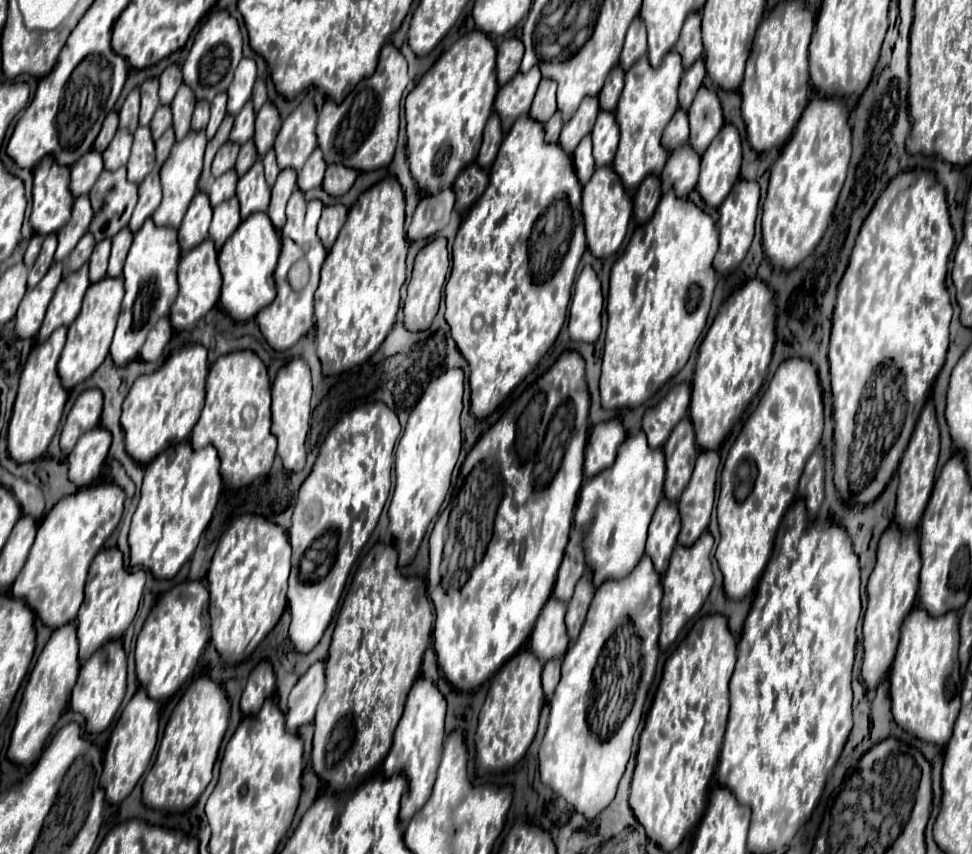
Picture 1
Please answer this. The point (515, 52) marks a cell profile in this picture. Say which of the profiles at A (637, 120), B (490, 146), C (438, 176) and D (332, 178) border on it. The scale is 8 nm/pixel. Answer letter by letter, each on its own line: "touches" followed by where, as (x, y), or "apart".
A: apart
B: apart
C: touches (495, 67)
D: apart

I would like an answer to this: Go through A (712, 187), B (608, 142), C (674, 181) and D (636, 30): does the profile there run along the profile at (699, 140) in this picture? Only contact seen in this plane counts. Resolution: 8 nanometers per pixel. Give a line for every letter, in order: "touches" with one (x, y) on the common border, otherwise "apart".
A: touches (712, 139)
B: apart
C: touches (694, 148)
D: apart

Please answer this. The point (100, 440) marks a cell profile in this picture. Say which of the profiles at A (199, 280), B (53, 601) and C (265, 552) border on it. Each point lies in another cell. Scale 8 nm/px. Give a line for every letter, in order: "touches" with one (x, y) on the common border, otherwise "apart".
A: apart
B: touches (90, 484)
C: apart

